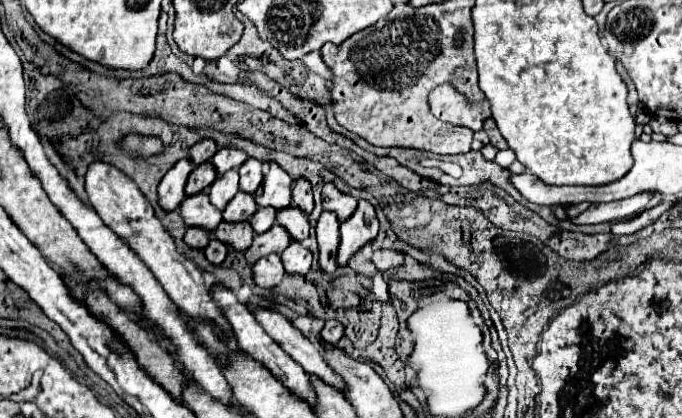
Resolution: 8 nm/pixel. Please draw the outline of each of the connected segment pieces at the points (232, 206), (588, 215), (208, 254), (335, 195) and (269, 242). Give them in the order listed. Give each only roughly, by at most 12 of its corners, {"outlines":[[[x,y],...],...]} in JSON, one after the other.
{"outlines":[[[237,192],[223,210],[225,222],[245,222],[257,210],[253,196]],[[655,194],[591,204],[571,222],[599,224],[625,220],[649,208]],[[217,238],[205,248],[205,258],[211,264],[221,264],[227,256],[227,244]],[[323,186],[323,210],[345,222],[357,210],[357,200]],[[275,224],[253,238],[245,260],[255,264],[267,254],[281,254],[291,242]]]}

